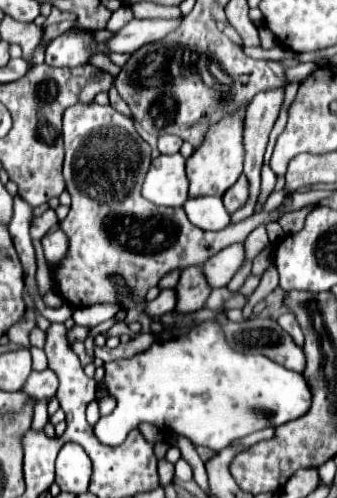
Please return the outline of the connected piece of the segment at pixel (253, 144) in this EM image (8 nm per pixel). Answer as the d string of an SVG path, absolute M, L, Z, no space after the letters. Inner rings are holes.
M278 87L278 89L272 89L272 91L262 91L254 97L254 101L246 107L246 121L244 121L244 135L242 135L242 141L244 141L244 173L250 181L250 201L238 209L238 213L232 215L232 223L238 223L246 217L252 215L254 211L254 203L258 199L258 193L260 193L260 167L262 167L262 161L264 161L264 151L266 151L266 145L268 145L268 135L278 119L278 111L280 111L280 105L282 105L282 99L284 99L284 89Z

